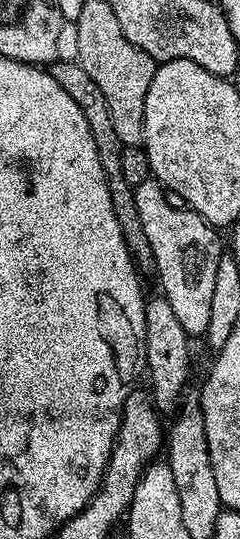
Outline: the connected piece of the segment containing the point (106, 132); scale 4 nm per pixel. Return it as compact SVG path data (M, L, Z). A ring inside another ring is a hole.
M58 59L48 66L47 72L79 103L79 111L83 111L83 119L87 119L87 127L91 127L91 139L95 139L95 151L99 151L99 163L105 172L107 187L111 191L111 207L115 207L115 219L119 219L119 231L123 231L123 239L127 243L133 263L142 274L156 274L157 264L151 251L151 243L147 243L147 231L143 231L143 223L139 220L139 207L135 207L134 186L123 179L123 159L121 158L122 144L119 135L115 135L115 127L111 124L111 111L107 111L107 99L103 99L103 91L99 91L95 79L83 71L76 60Z

